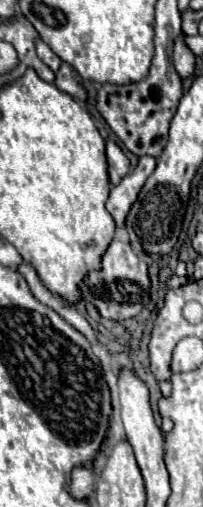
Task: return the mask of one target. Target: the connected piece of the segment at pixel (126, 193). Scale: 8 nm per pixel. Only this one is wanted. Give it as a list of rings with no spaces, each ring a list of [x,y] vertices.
[[[140,157],[136,169],[132,173],[128,173],[118,185],[114,185],[110,189],[110,195],[108,195],[108,201],[106,201],[106,209],[110,211],[110,215],[114,217],[114,221],[118,225],[124,223],[124,217],[128,215],[128,209],[136,201],[140,187],[144,185],[146,177],[154,171],[154,167],[156,167],[156,159],[154,157]]]

